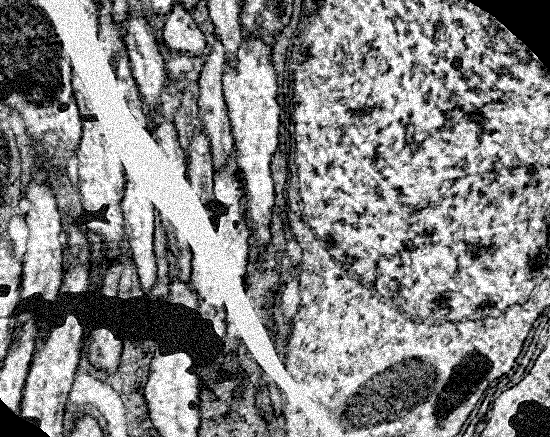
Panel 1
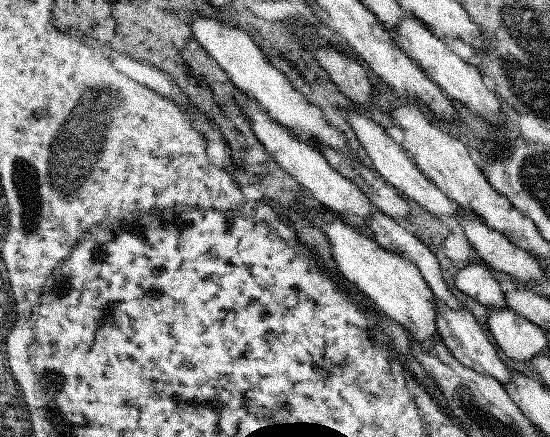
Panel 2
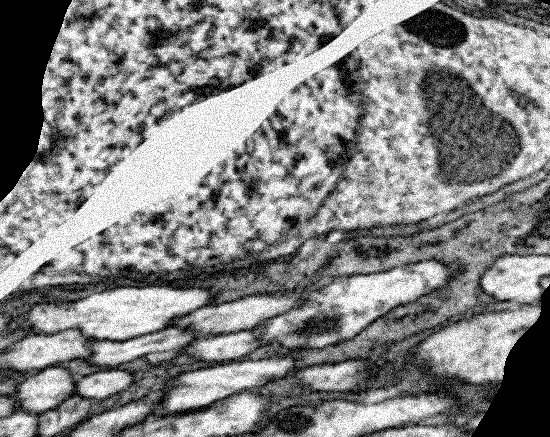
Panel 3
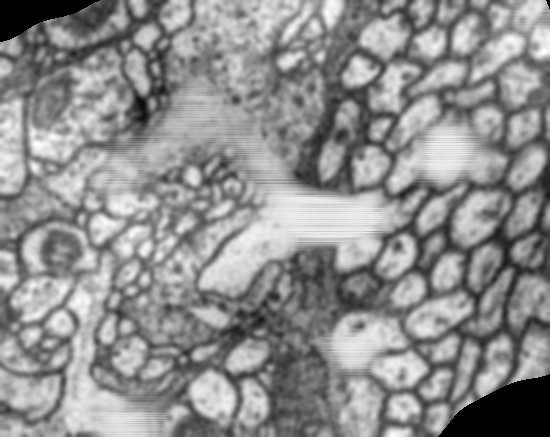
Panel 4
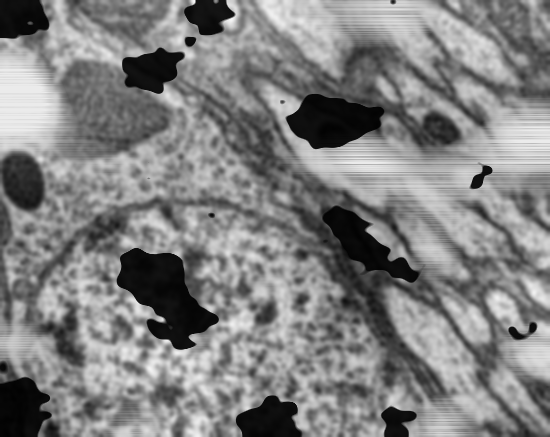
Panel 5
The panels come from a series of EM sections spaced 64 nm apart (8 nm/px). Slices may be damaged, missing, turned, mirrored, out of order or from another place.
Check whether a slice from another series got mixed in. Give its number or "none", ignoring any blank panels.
4

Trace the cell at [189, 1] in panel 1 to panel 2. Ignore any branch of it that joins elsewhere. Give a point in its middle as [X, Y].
[522, 340]

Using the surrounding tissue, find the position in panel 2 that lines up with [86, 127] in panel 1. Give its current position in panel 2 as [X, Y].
[474, 171]

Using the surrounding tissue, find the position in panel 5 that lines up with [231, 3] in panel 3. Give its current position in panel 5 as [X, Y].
[104, 350]

